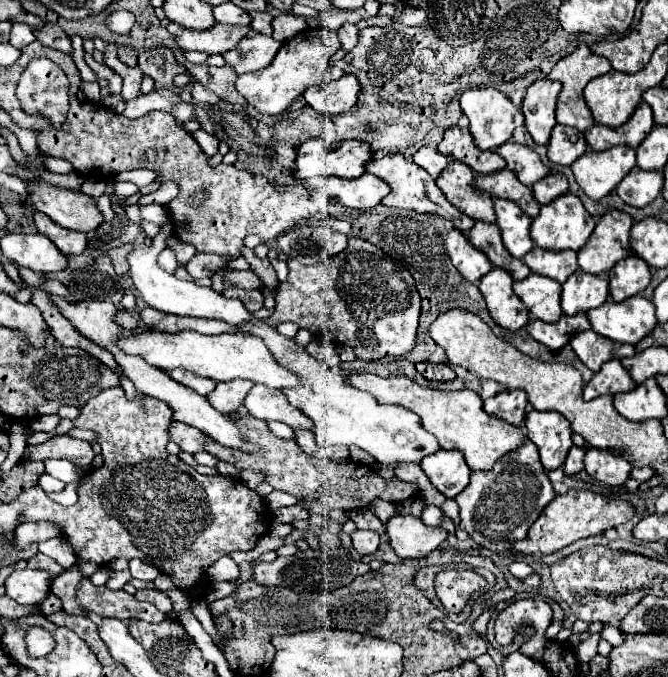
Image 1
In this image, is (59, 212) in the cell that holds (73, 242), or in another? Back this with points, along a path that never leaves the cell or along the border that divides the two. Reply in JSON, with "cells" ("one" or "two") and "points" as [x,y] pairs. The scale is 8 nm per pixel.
{"cells":"two","points":[[33,211],[45,213],[57,225],[61,225],[65,229],[87,234]]}

